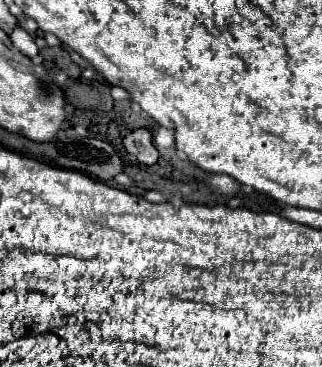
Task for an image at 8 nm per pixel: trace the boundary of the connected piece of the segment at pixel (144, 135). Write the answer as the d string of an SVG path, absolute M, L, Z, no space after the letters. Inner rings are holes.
M140 127L140 129L134 129L132 133L128 133L124 137L124 147L128 153L134 153L138 157L138 161L142 161L146 165L152 165L158 161L158 149L154 147L152 133L146 127Z

